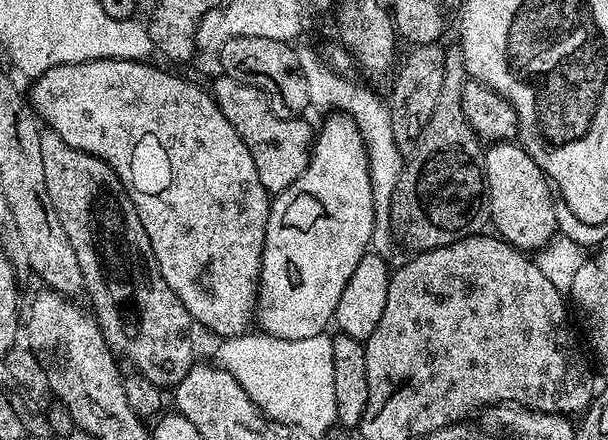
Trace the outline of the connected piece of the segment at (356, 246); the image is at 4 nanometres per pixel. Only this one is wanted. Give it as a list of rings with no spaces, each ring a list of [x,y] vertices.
[[[333,115],[325,125],[325,153],[318,152],[310,156],[307,171],[291,183],[279,194],[272,198],[269,207],[269,218],[267,219],[267,235],[265,236],[265,246],[263,247],[263,259],[261,260],[261,283],[257,291],[257,312],[255,314],[256,324],[260,332],[270,333],[272,337],[279,339],[311,339],[311,335],[319,335],[328,330],[328,325],[333,321],[335,307],[339,307],[339,295],[343,295],[343,287],[347,279],[351,279],[351,271],[355,271],[355,266],[359,259],[370,248],[373,240],[373,224],[375,223],[375,203],[372,201],[372,183],[369,174],[368,153],[365,150],[363,135],[360,134],[359,127],[356,126],[351,116]]]

